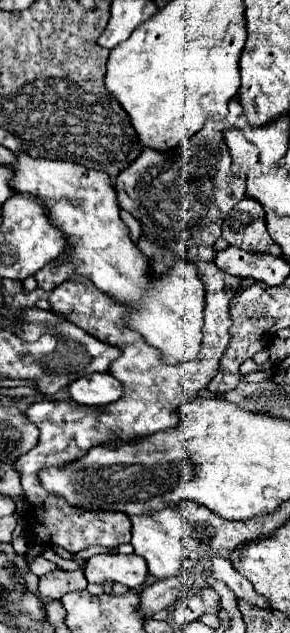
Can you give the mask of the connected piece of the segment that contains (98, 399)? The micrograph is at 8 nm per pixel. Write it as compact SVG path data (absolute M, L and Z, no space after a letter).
M94 374L74 380L68 386L70 398L84 406L102 406L118 400L122 396L122 384L110 374Z

